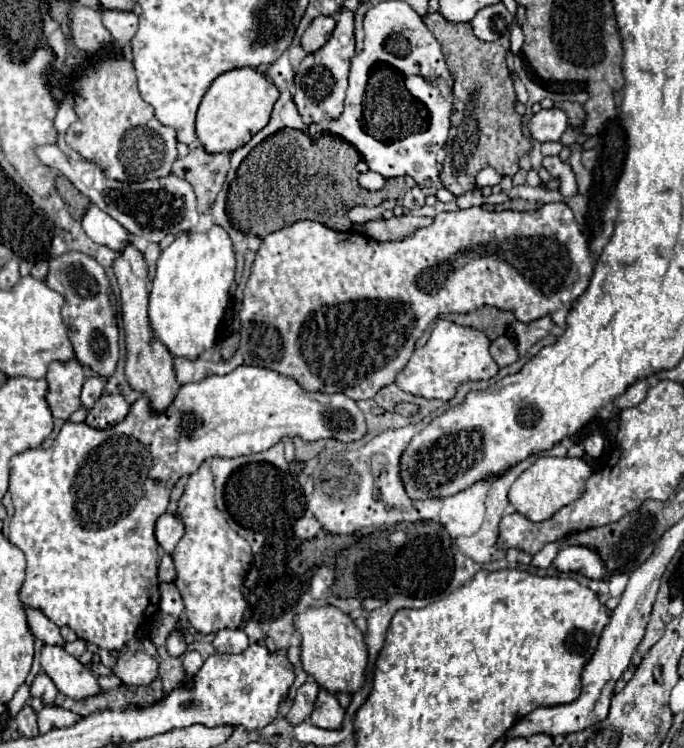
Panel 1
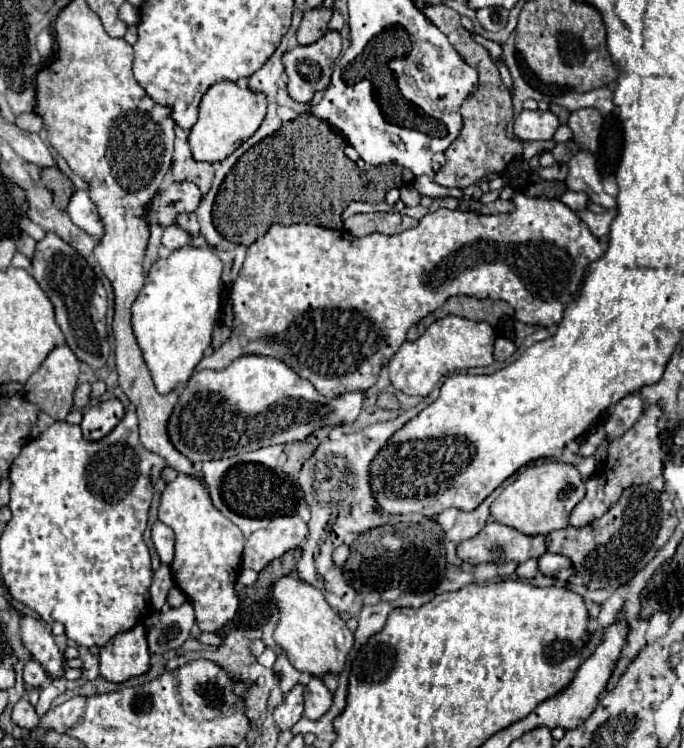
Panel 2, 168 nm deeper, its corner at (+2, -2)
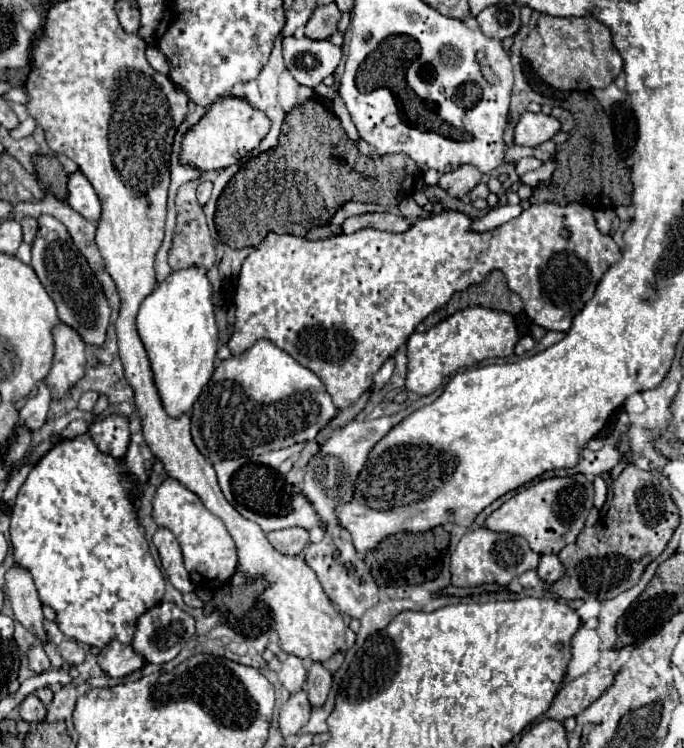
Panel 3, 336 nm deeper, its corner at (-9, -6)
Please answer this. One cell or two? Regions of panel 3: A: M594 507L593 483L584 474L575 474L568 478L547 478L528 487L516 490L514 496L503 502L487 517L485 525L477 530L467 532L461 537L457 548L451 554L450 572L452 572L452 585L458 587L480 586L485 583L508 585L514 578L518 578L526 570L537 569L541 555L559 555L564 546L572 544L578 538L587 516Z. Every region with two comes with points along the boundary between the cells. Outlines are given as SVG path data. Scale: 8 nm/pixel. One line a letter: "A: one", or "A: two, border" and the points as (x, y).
A: two, border (485, 524), (494, 531), (506, 531), (520, 535), (540, 555)

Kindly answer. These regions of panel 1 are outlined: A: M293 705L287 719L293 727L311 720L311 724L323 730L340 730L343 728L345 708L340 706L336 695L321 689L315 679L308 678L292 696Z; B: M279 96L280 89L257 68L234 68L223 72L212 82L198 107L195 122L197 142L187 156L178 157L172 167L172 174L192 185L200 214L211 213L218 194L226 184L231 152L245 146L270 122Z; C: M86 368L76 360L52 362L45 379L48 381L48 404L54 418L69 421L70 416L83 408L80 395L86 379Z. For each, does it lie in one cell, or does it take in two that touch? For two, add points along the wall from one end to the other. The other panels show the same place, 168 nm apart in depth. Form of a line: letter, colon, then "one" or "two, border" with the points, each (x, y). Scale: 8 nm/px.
A: two, border (321, 689), (317, 694), (313, 709), (308, 716), (309, 718)
B: two, border (197, 142), (210, 152), (227, 151), (230, 153)
C: one

